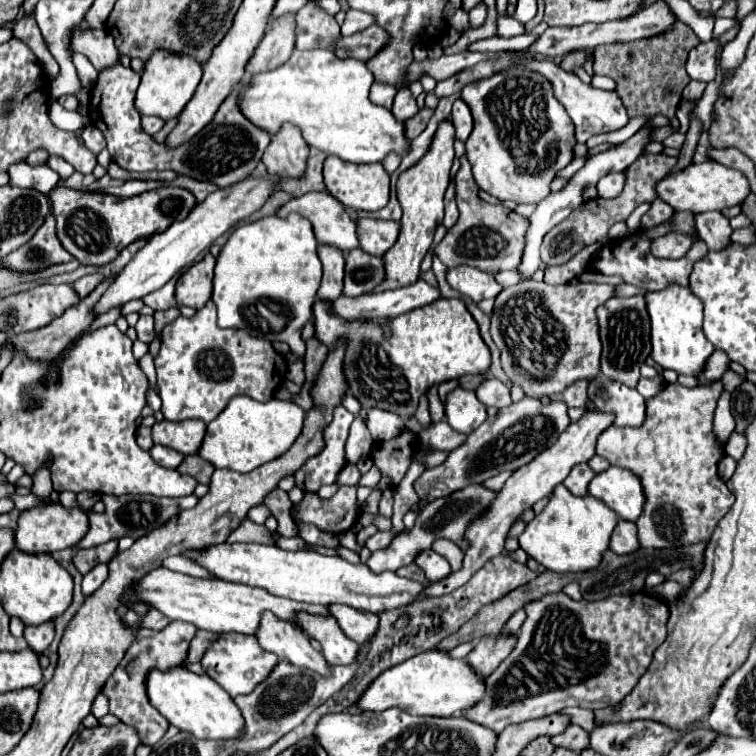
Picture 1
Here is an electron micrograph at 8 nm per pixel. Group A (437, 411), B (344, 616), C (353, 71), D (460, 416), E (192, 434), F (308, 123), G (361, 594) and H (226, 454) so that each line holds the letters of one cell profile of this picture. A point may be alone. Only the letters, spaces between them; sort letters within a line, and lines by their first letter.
A
B
C F
D
E
G
H

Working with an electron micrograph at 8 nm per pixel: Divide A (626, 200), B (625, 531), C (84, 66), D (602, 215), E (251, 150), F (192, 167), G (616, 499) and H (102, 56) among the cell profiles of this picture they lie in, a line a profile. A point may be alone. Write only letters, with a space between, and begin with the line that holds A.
A D
B
C
E F
G
H

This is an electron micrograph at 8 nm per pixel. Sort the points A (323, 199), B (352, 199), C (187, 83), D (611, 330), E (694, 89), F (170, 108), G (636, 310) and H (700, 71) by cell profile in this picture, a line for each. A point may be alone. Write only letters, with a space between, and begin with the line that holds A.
A
B
C F
D G
E
H

